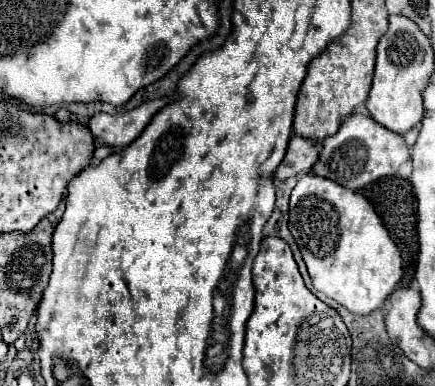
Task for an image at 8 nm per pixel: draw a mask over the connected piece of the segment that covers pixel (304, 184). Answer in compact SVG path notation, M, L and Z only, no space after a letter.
M303 175L291 193L289 231L295 237L313 287L355 315L379 309L403 277L397 245L381 225L371 203L329 179Z

